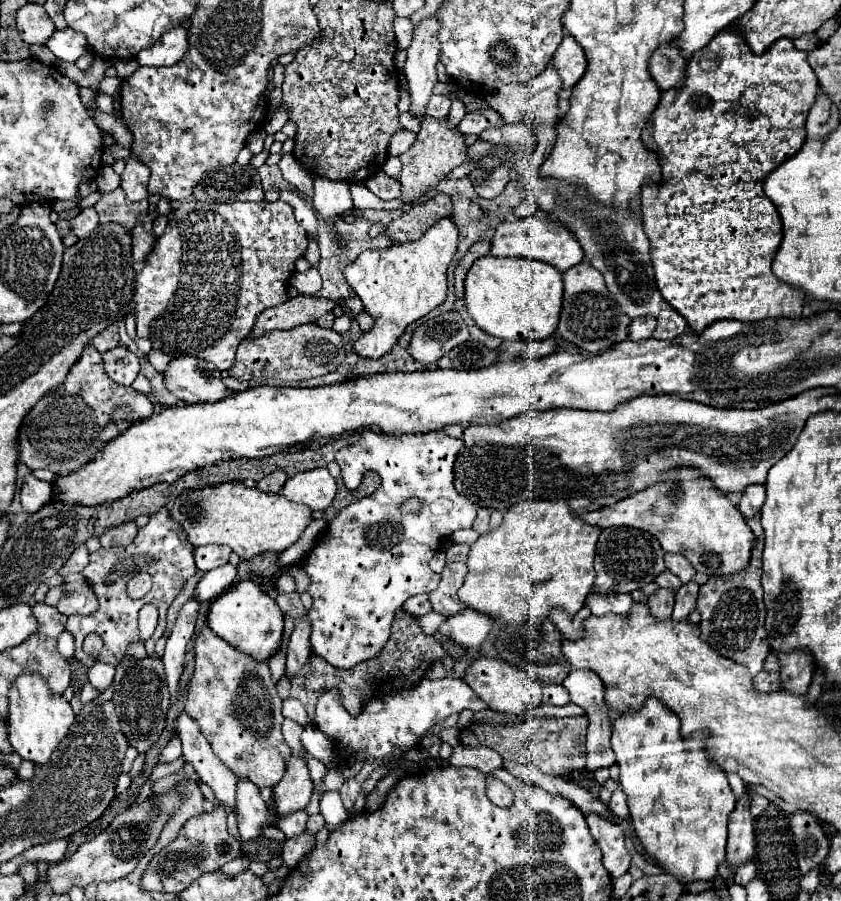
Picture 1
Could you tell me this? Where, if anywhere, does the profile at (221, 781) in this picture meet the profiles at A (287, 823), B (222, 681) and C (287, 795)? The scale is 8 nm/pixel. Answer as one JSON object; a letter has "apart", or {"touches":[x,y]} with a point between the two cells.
{"A":"apart","B":{"touches":[210,745]},"C":"apart"}

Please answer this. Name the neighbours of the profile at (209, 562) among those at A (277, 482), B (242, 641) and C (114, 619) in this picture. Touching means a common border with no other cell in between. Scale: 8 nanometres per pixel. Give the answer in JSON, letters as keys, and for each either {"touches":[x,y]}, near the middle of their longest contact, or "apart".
{"A":"apart","B":"apart","C":{"touches":[194,559]}}

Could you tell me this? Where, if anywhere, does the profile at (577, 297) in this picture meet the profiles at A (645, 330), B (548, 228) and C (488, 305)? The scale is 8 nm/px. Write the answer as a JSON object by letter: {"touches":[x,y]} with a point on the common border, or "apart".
{"A":{"touches":[628,328]},"B":{"touches":[573,266]},"C":{"touches":[561,302]}}

